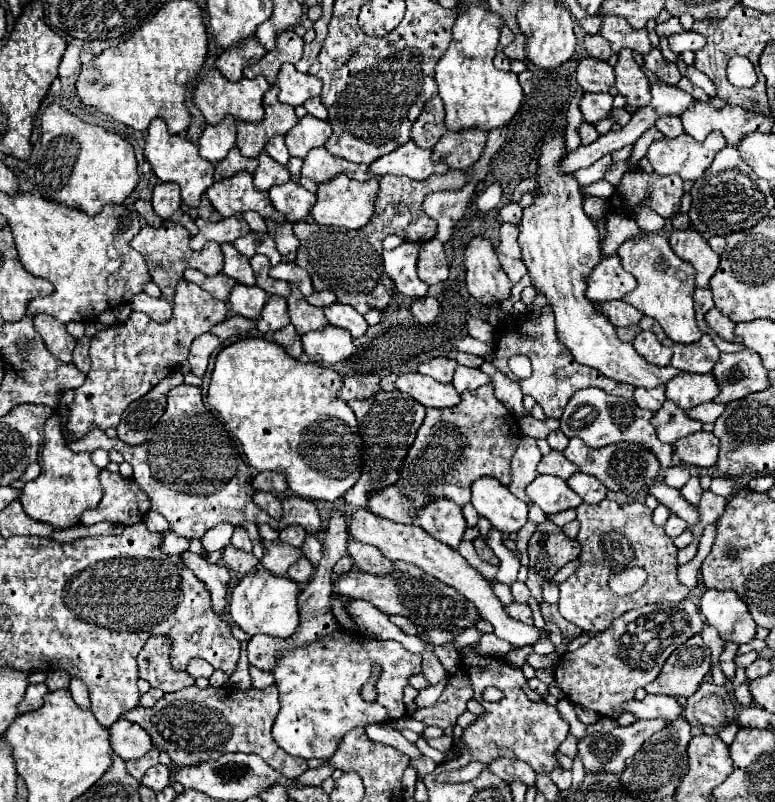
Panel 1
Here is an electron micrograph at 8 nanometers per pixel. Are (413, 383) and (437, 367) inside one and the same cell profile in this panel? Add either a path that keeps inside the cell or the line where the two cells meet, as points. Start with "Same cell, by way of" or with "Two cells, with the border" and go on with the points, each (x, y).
Two cells, with the border (417, 371), (420, 374), (424, 374), (424, 376), (429, 376), (430, 378), (433, 378), (434, 380), (441, 382), (442, 384), (451, 383)

